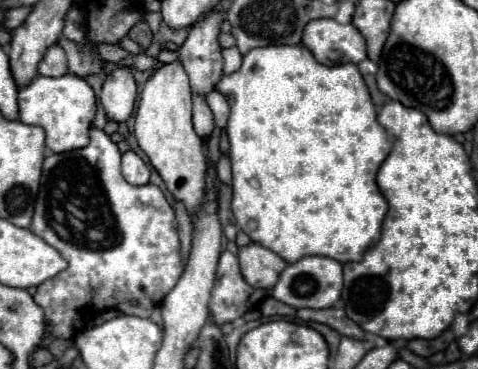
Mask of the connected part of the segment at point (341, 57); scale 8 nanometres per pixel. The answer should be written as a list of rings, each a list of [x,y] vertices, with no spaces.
[[[335,19],[309,21],[303,29],[301,43],[323,65],[359,63],[367,59],[363,35],[351,23],[343,25]]]

